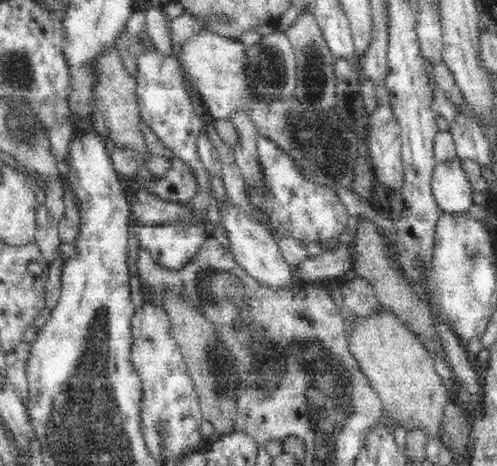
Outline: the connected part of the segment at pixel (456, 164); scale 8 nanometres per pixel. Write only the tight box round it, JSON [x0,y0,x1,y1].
[430,158,473,214]

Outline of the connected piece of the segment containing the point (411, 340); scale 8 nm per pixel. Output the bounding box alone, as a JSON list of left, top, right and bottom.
[349,308,450,445]

